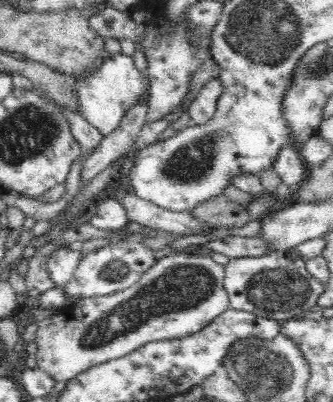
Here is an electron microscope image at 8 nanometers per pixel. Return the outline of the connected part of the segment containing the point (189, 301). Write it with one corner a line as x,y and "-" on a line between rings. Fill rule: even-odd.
205,251
197,254
176,252
162,257
134,286
108,296
80,297
80,301
76,304
64,305
52,315
38,321
35,336
38,345
35,354
37,366
56,379
56,382
68,381
92,366
114,358
122,358
148,342
190,336
208,326
216,316
229,309
229,303
224,300
222,291
224,278
225,267
216,264

